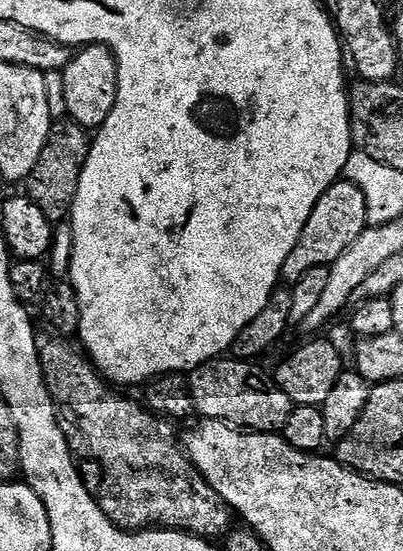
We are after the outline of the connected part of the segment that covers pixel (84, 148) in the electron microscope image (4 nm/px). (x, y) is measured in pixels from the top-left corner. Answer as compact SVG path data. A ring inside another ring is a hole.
M59 119L51 126L51 135L45 143L45 151L41 151L41 159L37 159L37 167L33 167L29 178L29 197L38 209L45 211L52 223L62 222L70 214L71 204L75 202L77 195L79 176L91 150L91 142L88 130L82 129L73 120Z

